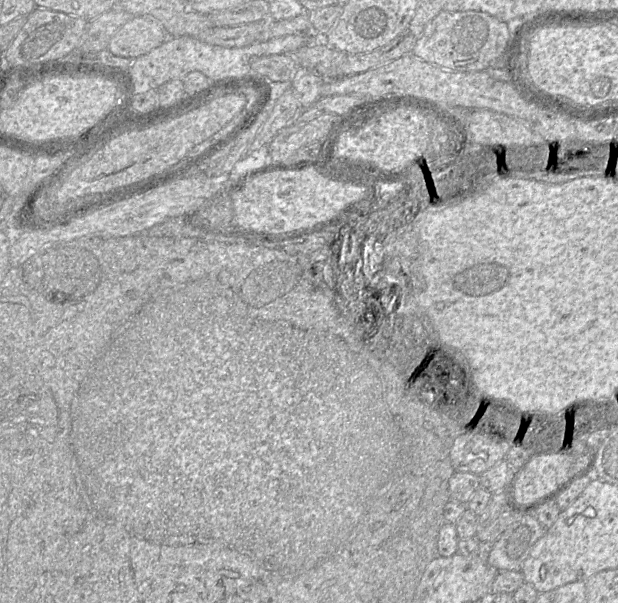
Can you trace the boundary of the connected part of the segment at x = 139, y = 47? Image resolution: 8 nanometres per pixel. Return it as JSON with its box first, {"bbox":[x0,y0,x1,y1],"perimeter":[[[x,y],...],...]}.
{"bbox":[107,16,168,59],"perimeter":[[[133,16],[111,38],[107,50],[117,57],[136,59],[160,46],[168,38],[164,27],[152,16]]]}

